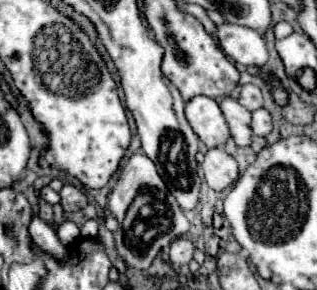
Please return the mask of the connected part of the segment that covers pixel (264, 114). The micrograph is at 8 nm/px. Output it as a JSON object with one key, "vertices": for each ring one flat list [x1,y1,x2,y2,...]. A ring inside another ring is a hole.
{"vertices":[[259,108,253,112,253,120,251,120,251,130,255,136,261,136,261,138,267,138,273,130,273,122,271,122,271,116,265,108]]}

